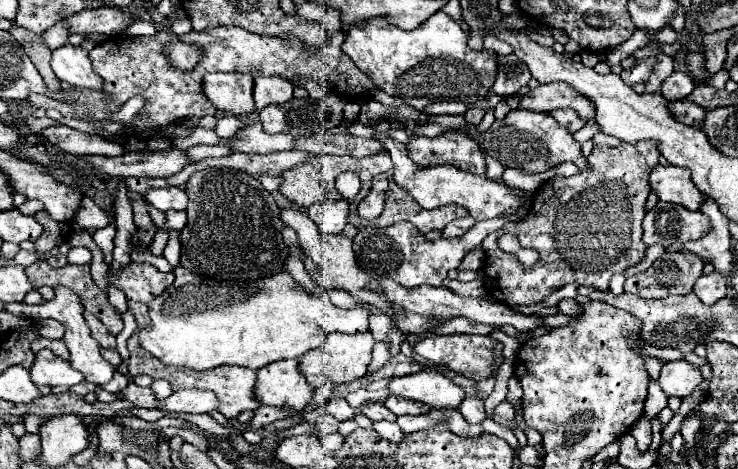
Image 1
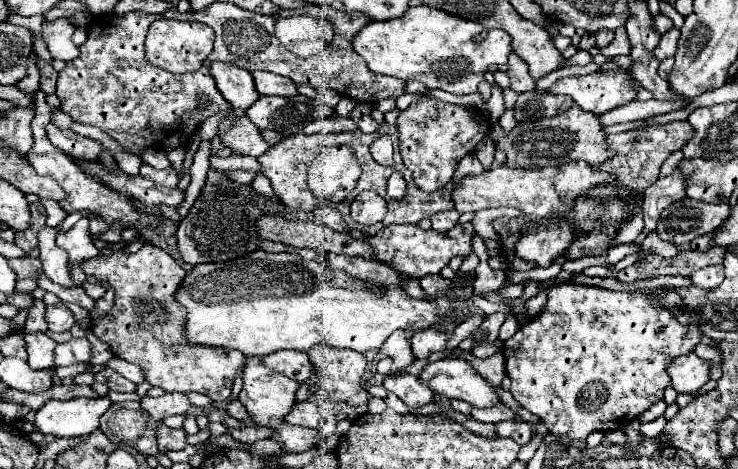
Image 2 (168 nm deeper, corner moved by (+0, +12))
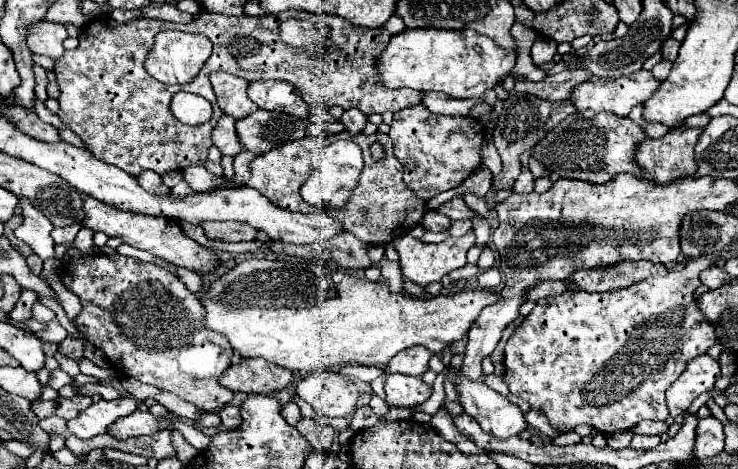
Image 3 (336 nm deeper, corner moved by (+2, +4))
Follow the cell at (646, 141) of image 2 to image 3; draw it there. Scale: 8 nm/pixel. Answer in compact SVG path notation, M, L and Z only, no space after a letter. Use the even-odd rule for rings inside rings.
M682 128L682 130L670 130L662 138L646 138L636 146L634 152L634 164L640 168L640 178L654 182L654 184L670 184L672 180L692 174L696 164L694 164L694 144L700 136L700 128Z

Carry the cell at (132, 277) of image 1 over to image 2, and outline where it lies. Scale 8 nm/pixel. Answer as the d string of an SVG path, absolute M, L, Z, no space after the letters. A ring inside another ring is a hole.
M144 244L134 254L116 252L112 256L102 256L102 254L94 256L94 258L82 262L80 268L84 270L86 276L104 280L110 284L110 288L114 288L112 310L108 314L100 316L92 326L94 336L98 340L106 342L112 348L114 356L120 356L120 358L140 366L140 370L144 372L144 380L150 382L150 386L160 386L166 392L200 392L218 404L230 400L230 388L232 388L236 370L244 364L246 356L236 350L208 348L202 344L188 344L188 340L184 340L184 308L180 308L180 304L176 304L174 294L180 288L180 284L186 276L186 270L172 256L168 256L162 248Z

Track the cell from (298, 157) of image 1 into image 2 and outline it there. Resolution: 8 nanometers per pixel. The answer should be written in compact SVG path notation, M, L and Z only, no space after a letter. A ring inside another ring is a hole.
M230 110L230 116L237 118L232 128L220 135L220 140L234 152L248 154L248 156L262 156L270 146L260 136L260 130L246 118L242 110Z

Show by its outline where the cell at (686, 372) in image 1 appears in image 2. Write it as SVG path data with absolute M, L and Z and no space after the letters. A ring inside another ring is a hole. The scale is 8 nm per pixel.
M696 354L678 356L676 362L668 366L668 374L672 378L672 388L678 394L696 394L710 380L710 362Z

